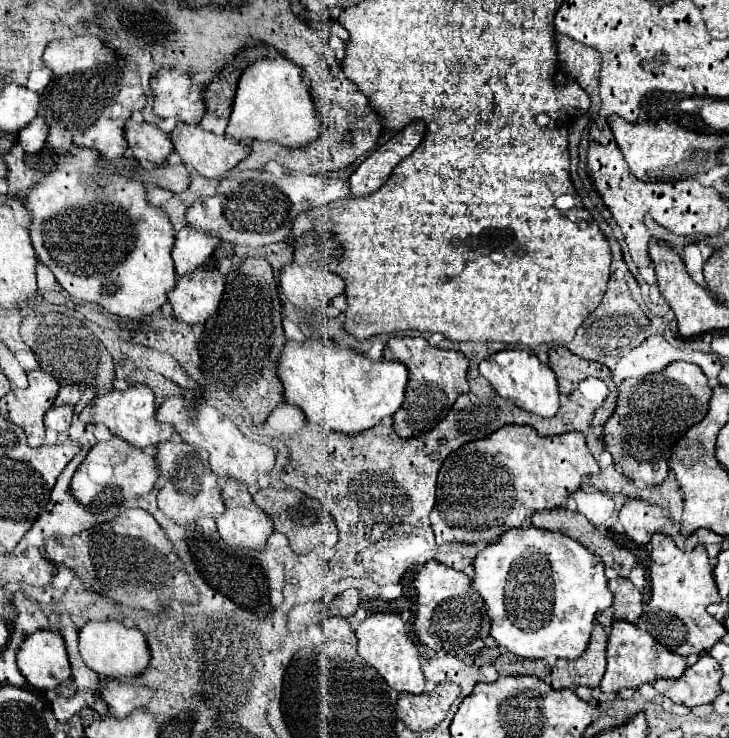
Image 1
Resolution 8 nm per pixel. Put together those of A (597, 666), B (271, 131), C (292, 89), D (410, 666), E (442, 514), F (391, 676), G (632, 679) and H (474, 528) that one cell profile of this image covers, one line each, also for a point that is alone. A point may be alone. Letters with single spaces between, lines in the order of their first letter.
A
B C
D F
E H
G

